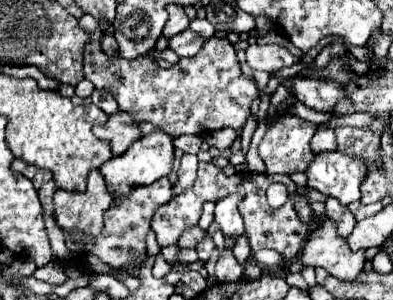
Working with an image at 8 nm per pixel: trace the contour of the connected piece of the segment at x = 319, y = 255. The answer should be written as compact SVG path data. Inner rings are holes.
M325 220L311 232L301 254L301 262L307 266L321 266L339 280L351 280L363 272L365 250L349 250L347 240L337 234L337 224Z

